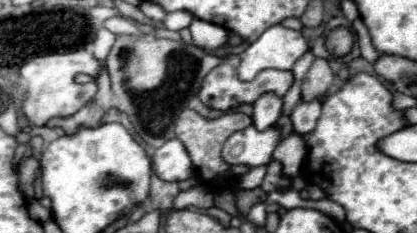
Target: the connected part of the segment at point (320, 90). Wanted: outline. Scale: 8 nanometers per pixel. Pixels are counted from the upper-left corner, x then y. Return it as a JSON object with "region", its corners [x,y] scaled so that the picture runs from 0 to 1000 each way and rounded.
{"region":[[[755,253],[722,365],[722,425],[770,425],[799,356],[799,305],[779,253]]]}

